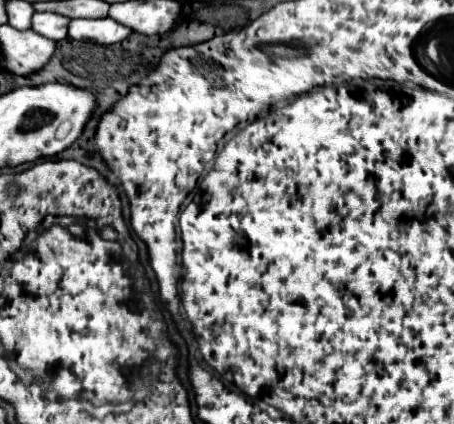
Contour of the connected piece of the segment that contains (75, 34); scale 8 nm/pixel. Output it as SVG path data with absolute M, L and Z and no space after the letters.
M101 18L101 20L71 20L67 28L67 36L71 40L89 40L89 42L99 42L99 44L115 44L125 40L131 30L119 22L113 22L111 18Z

